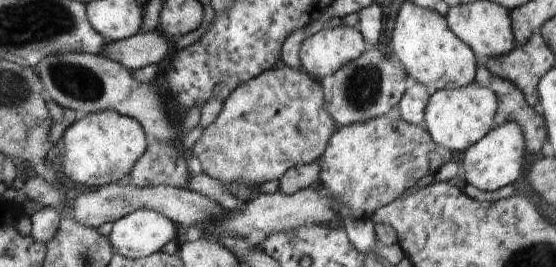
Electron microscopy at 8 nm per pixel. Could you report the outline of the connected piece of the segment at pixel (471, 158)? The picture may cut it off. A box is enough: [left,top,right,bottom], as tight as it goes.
[460,121,525,191]

